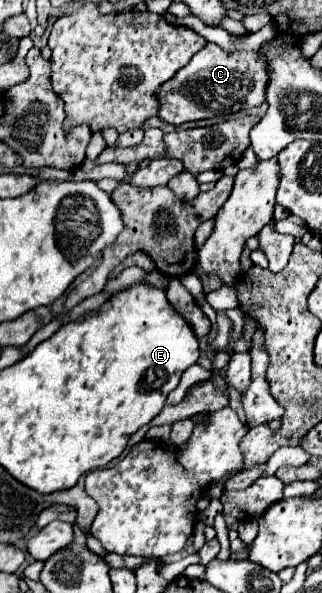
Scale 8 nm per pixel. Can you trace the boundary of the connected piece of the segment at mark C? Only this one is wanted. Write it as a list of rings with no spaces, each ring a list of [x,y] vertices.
[[[207,44],[199,50],[187,66],[183,66],[171,80],[157,88],[155,98],[159,102],[157,116],[167,124],[179,126],[191,120],[205,120],[223,114],[235,114],[247,108],[261,106],[265,102],[265,88],[269,82],[269,70],[265,60],[255,52],[225,52],[217,44]]]

